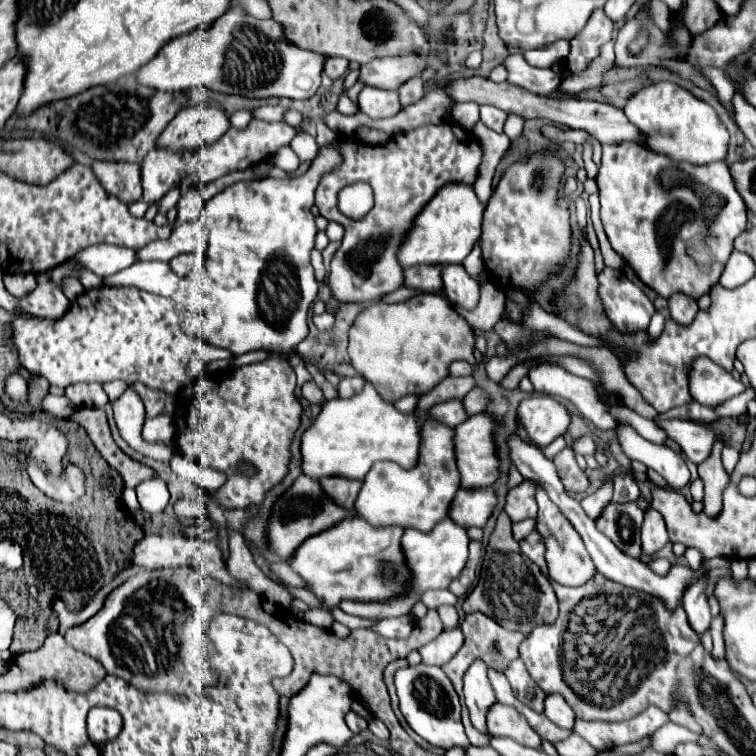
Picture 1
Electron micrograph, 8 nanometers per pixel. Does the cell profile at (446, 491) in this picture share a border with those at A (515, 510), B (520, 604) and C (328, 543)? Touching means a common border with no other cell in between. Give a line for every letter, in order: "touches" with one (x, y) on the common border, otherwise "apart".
A: apart
B: apart
C: touches (380, 525)

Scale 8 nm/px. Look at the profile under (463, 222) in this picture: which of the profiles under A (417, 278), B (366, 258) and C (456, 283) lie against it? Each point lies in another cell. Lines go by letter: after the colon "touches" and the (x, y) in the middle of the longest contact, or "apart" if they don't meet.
A: touches (424, 264)
B: touches (419, 214)
C: touches (452, 264)

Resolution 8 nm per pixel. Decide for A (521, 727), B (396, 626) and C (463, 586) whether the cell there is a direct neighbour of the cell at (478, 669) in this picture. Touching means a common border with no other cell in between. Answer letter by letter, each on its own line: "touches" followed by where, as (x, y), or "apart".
A: touches (486, 716)
B: apart
C: apart

